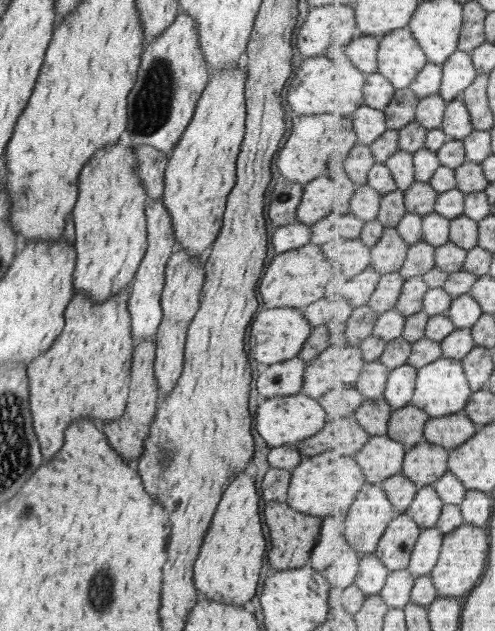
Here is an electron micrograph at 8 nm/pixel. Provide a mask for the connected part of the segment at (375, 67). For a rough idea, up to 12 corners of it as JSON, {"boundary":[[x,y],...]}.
{"boundary":[[364,34],[339,49],[367,74],[380,72],[381,37]]}

